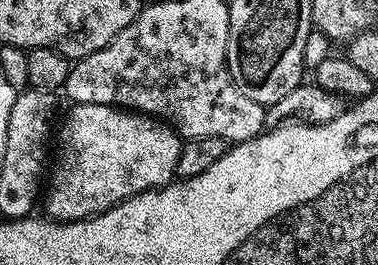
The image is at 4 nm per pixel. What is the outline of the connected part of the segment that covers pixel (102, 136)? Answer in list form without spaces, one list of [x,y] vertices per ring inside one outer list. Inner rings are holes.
[[[75,104],[70,108],[72,110],[67,114],[67,123],[63,126],[63,151],[56,162],[54,159],[49,174],[49,189],[45,194],[46,213],[54,221],[76,222],[92,218],[134,194],[165,186],[175,178],[177,156],[181,156],[183,142],[180,135],[166,122],[152,118],[149,114],[105,104]]]

